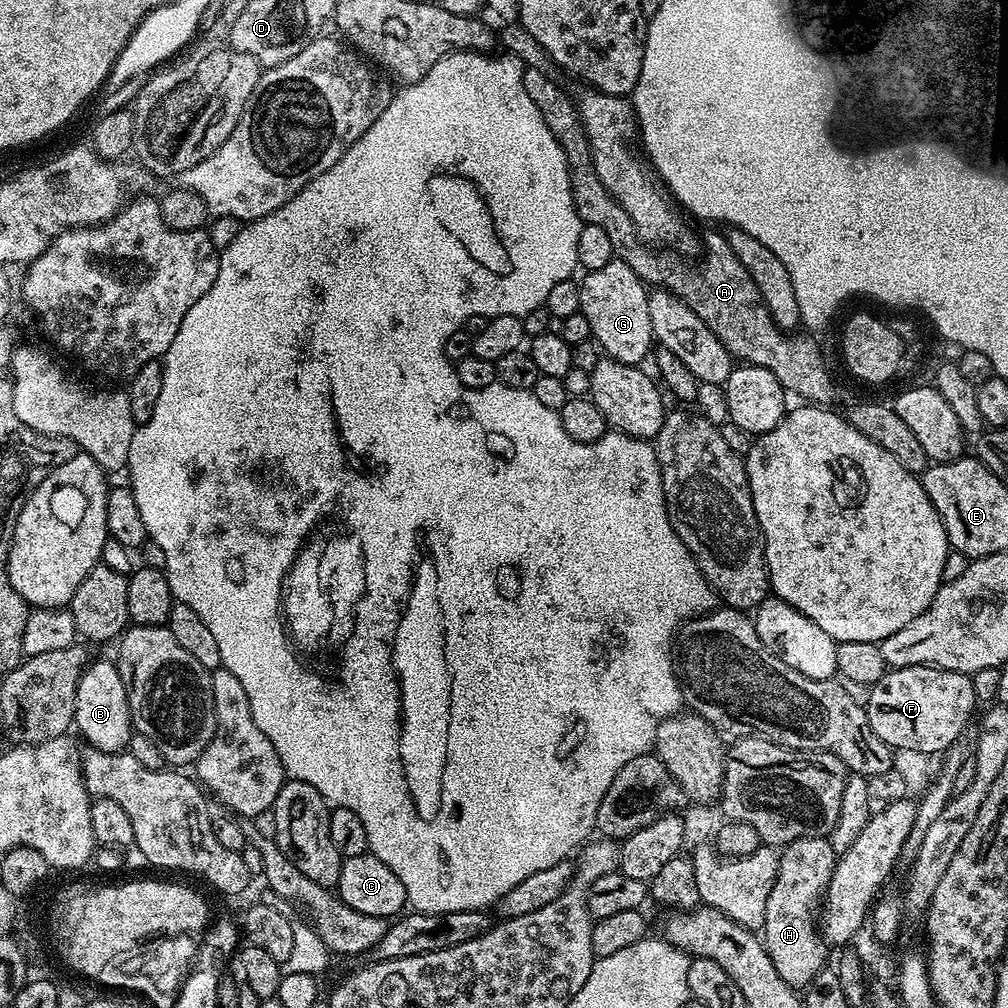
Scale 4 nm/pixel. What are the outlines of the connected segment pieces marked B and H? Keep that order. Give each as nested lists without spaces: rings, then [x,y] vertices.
[[[93,659],[80,675],[76,691],[75,731],[84,735],[84,740],[98,752],[123,752],[133,734],[132,711],[128,705],[126,688],[111,659]]]
[[[803,836],[783,845],[779,857],[778,874],[770,890],[770,898],[766,898],[762,939],[764,949],[774,962],[774,970],[782,974],[791,988],[802,990],[810,982],[810,978],[826,966],[827,960],[824,959],[830,951],[818,927],[817,913],[815,916],[812,911],[821,907],[838,854],[832,848],[831,839],[824,836]]]

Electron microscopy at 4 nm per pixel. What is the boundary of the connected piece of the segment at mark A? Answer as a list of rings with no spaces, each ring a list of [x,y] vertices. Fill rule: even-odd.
[[[528,66],[523,69],[520,81],[522,82],[522,86],[526,90],[526,94],[530,94],[530,102],[534,102],[534,106],[538,106],[538,114],[542,116],[542,122],[546,124],[548,129],[550,130],[550,134],[554,136],[556,141],[560,143],[562,146],[562,150],[564,151],[564,160],[568,163],[568,178],[570,180],[570,186],[572,188],[572,202],[576,207],[576,213],[580,216],[581,221],[586,224],[593,224],[594,226],[602,226],[602,230],[606,230],[607,237],[610,238],[610,242],[612,243],[612,251],[615,253],[619,259],[625,260],[627,264],[630,266],[630,270],[634,270],[634,274],[638,274],[641,280],[644,281],[645,285],[648,286],[659,286],[663,291],[670,292],[672,295],[678,297],[682,303],[686,306],[690,306],[690,310],[694,310],[694,314],[698,314],[698,318],[702,318],[702,322],[704,325],[708,327],[709,330],[718,338],[718,342],[722,342],[722,346],[726,349],[730,355],[733,356],[737,361],[743,362],[745,364],[753,364],[754,366],[762,366],[766,370],[770,370],[770,374],[774,374],[774,378],[778,378],[778,382],[781,386],[784,387],[789,393],[792,392],[796,396],[801,396],[801,401],[811,402],[816,406],[828,406],[831,405],[831,400],[836,396],[836,384],[832,381],[832,376],[828,373],[828,364],[824,361],[824,356],[820,353],[820,348],[815,344],[814,341],[811,340],[808,336],[796,336],[800,334],[793,334],[791,331],[785,330],[783,328],[779,328],[776,323],[772,321],[772,315],[768,313],[766,310],[766,306],[760,301],[760,291],[758,290],[758,286],[754,286],[754,282],[750,278],[750,274],[746,270],[746,266],[742,266],[742,262],[738,262],[738,258],[734,258],[734,250],[730,250],[730,246],[728,245],[728,240],[725,239],[723,233],[721,231],[717,232],[708,232],[704,236],[704,261],[701,264],[696,264],[691,268],[688,264],[683,264],[682,261],[676,257],[676,254],[673,254],[668,250],[649,250],[647,247],[642,246],[641,241],[638,239],[636,234],[636,228],[632,225],[632,220],[626,214],[626,210],[622,210],[622,206],[615,200],[611,194],[606,190],[604,186],[602,186],[602,182],[598,178],[598,174],[594,170],[594,166],[592,165],[592,151],[588,149],[588,140],[584,137],[584,127],[580,124],[580,118],[578,115],[578,108],[575,103],[572,104],[568,101],[568,96],[563,92],[562,89],[559,88],[558,85],[555,84],[554,81],[551,80],[550,77],[544,73],[545,69],[540,66]]]

